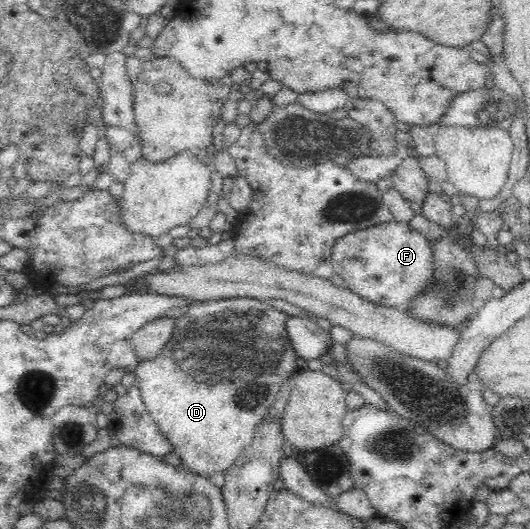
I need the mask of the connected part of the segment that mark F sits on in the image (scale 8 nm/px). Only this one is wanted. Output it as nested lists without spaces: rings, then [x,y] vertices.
[[[393,219],[367,229],[352,231],[336,239],[332,249],[333,271],[343,278],[344,287],[360,295],[363,299],[385,307],[407,309],[409,303],[413,301],[413,297],[419,295],[433,277],[431,245],[432,242],[415,231],[408,222],[398,222]]]

